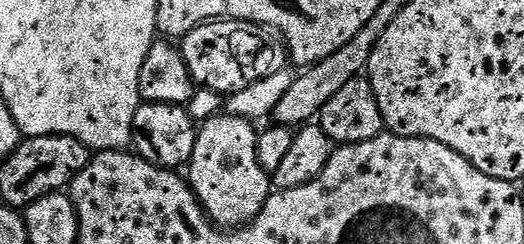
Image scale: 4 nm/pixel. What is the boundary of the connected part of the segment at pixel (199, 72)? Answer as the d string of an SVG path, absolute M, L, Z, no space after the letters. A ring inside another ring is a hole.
M205 21L189 33L185 33L178 48L184 56L193 82L199 88L209 89L221 95L231 95L285 68L285 46L279 40L271 41L260 33L263 32L259 28L242 21Z

